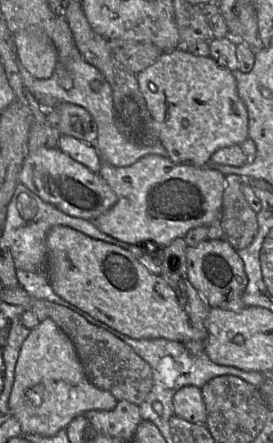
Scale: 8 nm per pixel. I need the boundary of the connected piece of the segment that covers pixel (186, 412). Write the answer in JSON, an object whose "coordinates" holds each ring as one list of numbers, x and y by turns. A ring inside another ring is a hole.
{"coordinates":[[184,386,173,397,175,415,190,423,205,425,207,412,201,389]]}

